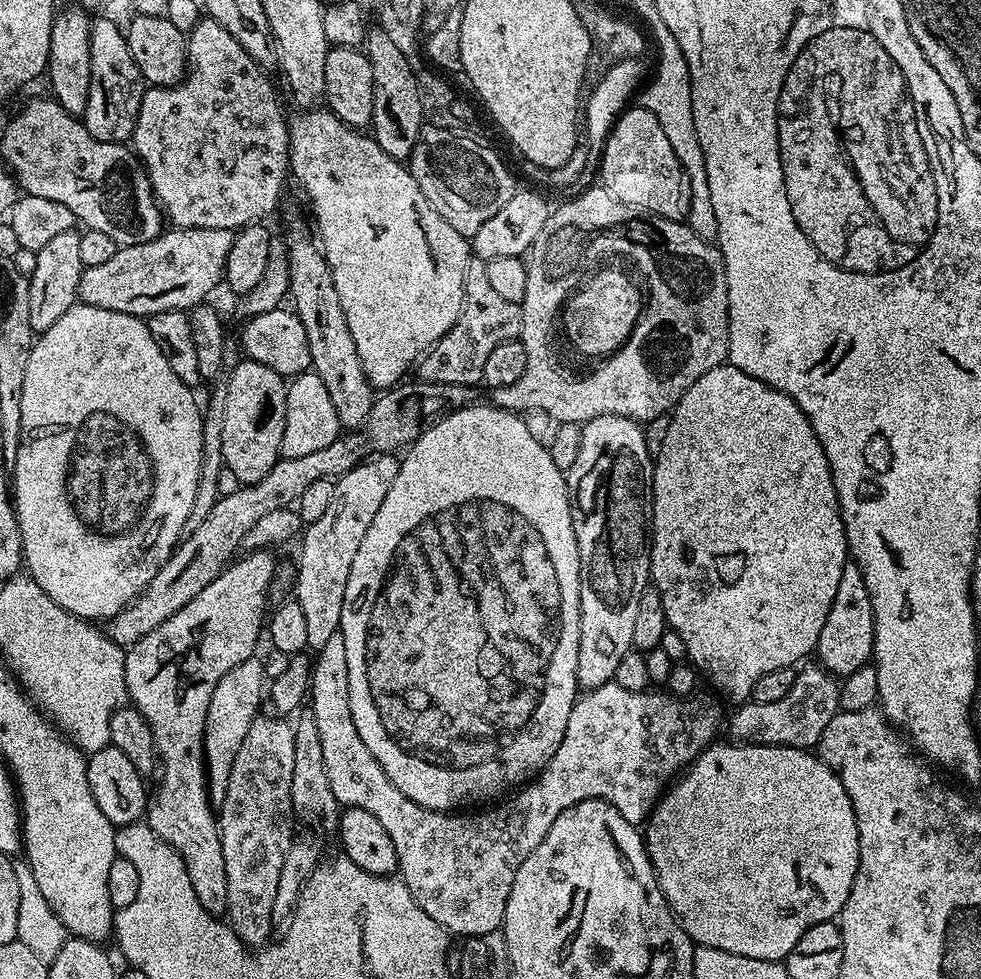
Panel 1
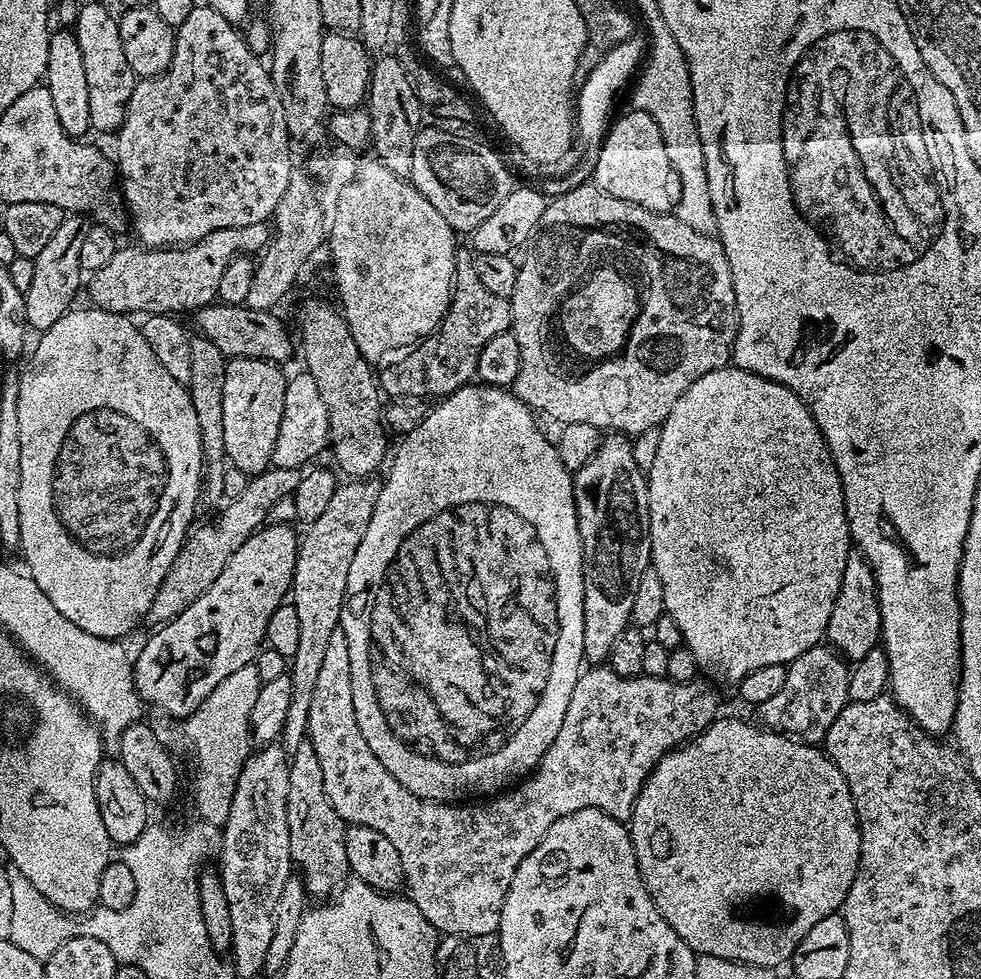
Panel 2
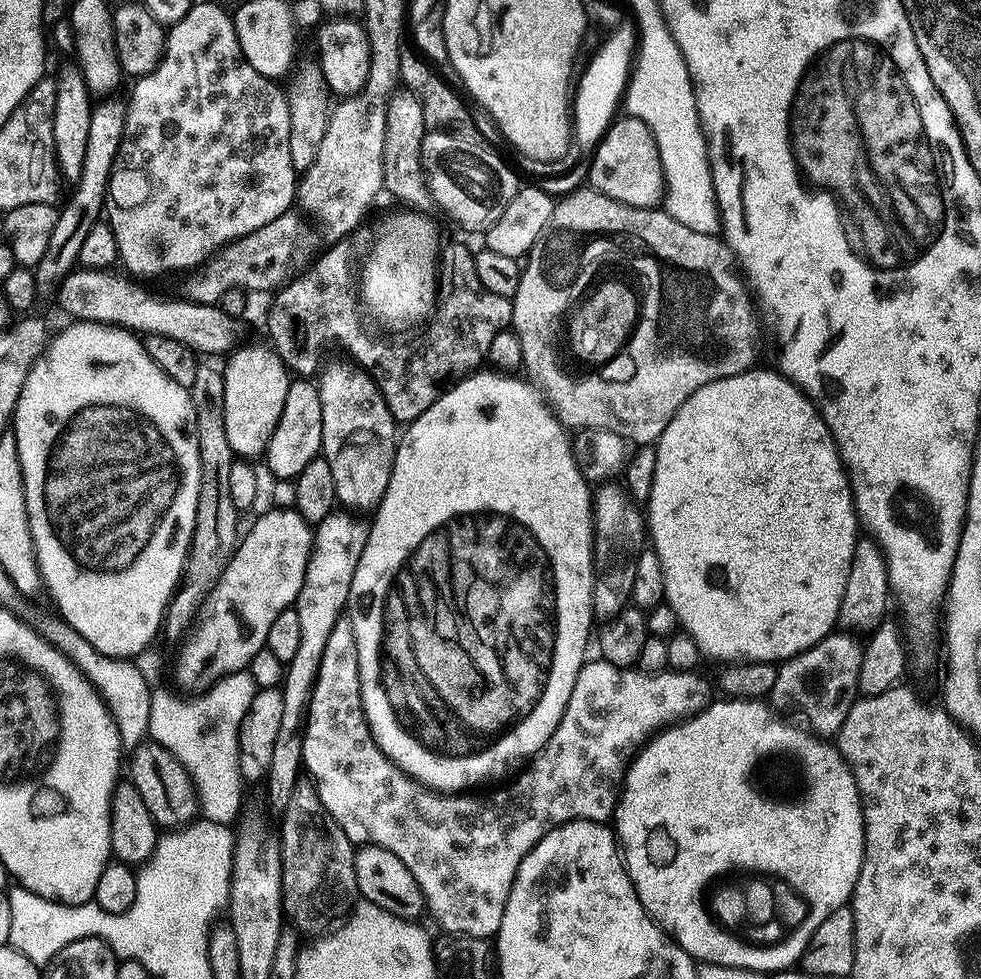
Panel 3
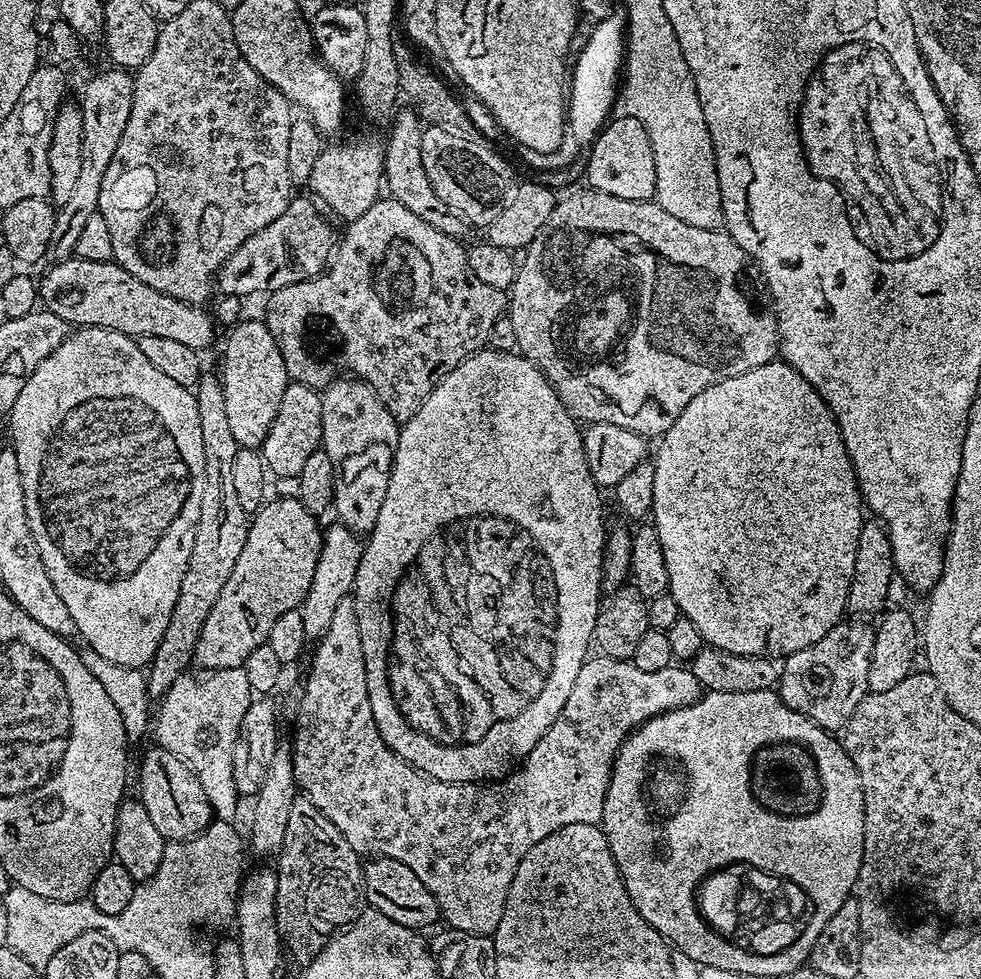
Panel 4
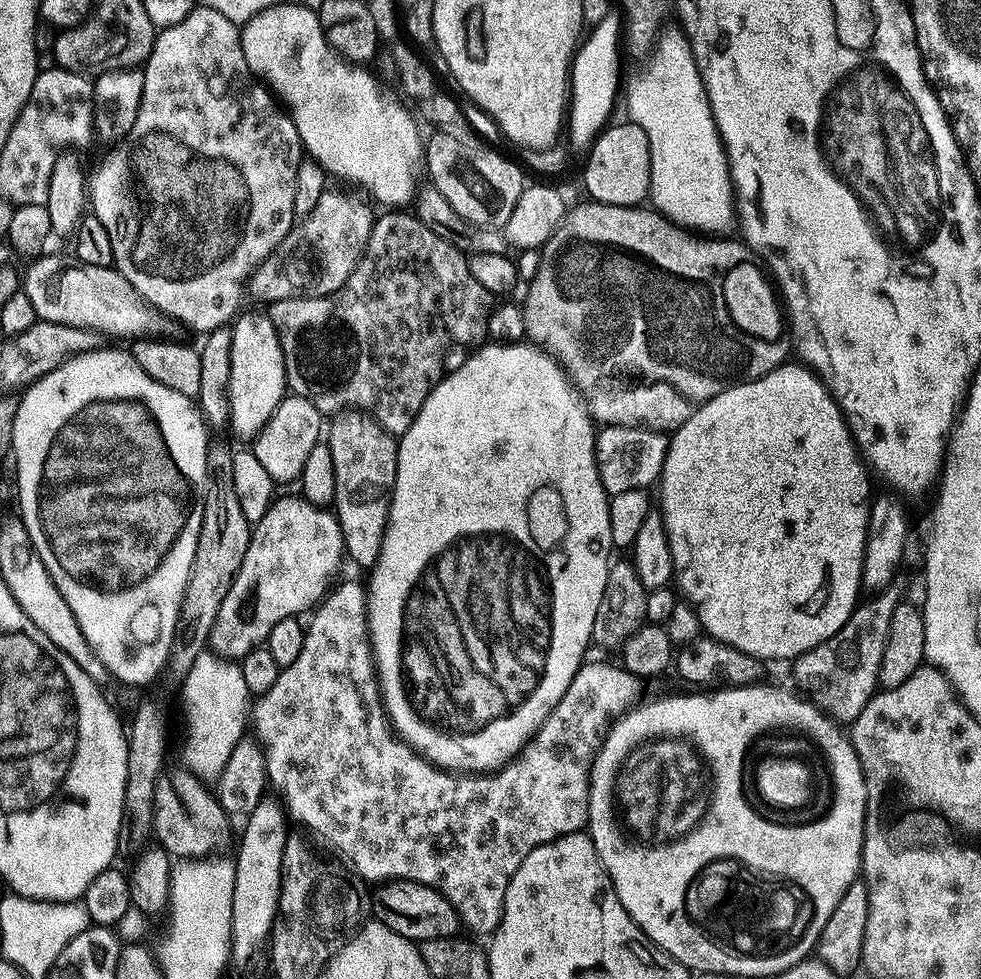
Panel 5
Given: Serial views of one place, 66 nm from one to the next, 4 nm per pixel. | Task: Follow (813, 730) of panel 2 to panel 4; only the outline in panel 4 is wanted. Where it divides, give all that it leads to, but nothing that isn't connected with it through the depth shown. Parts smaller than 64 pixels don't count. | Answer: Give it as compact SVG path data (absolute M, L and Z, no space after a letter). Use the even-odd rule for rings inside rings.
M856 618L851 622L853 624L848 624L849 622L835 624L830 634L826 634L826 638L818 638L814 646L783 657L780 670L778 685L780 701L790 710L800 712L806 718L813 720L819 728L825 728L827 732L833 734L844 729L846 722L850 722L854 710L858 710L858 702L862 702L862 698L869 693L866 670L870 668L870 654L874 650L876 634L873 625L863 619Z

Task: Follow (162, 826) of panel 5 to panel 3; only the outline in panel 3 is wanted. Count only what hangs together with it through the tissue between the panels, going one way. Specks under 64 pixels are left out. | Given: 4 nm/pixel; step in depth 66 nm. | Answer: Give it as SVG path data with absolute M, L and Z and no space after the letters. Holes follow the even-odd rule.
M145 738L135 745L132 752L132 776L130 783L142 794L142 802L150 810L150 814L156 819L157 825L168 830L175 830L189 822L195 821L198 816L198 801L196 787L188 777L188 771L158 743L157 740Z

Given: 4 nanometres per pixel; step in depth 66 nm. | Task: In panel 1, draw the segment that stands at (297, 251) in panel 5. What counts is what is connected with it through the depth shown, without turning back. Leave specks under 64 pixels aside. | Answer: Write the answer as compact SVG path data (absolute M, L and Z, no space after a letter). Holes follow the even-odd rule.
M172 226L152 241L117 247L114 258L85 268L80 275L79 303L141 318L170 310L188 312L194 305L205 303L216 283L224 280L233 235L230 228Z

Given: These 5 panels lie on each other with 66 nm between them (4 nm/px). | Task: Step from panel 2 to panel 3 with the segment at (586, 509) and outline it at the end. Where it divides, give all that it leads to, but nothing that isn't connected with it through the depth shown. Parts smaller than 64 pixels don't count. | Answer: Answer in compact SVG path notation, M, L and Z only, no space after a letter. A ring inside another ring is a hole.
M601 483L592 497L592 610L597 617L613 618L629 607L632 598L634 570L638 570L638 558L646 550L646 516L623 483L606 483Z

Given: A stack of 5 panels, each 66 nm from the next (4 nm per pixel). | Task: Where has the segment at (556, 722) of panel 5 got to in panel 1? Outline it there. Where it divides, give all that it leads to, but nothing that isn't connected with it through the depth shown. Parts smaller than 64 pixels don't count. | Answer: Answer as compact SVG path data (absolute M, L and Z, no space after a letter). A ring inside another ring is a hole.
M339 634L334 638L330 638L330 642L326 642L326 646L322 646L315 653L311 670L310 703L312 702L312 705L310 705L310 711L314 722L318 722L318 735L322 738L322 755L326 761L326 778L330 778L330 790L334 790L334 798L337 805L344 808L365 808L370 810L370 814L374 814L374 818L378 818L378 822L382 822L382 827L386 829L386 834L390 834L390 842L394 842L394 850L398 854L398 872L404 881L404 885L408 887L410 894L418 902L418 906L422 906L422 910L426 910L426 914L430 914L430 918L434 918L434 922L441 924L445 932L453 937L460 936L459 938L481 936L482 934L501 931L504 915L506 914L506 902L510 898L510 890L514 886L514 874L518 874L518 866L522 866L522 862L526 862L526 858L530 858L530 854L534 854L534 850L538 850L538 842L542 842L542 838L546 838L550 826L554 826L554 822L558 819L558 814L562 814L562 810L570 810L570 806L574 806L583 800L605 800L610 802L610 806L614 806L614 810L618 810L618 814L622 814L622 818L626 818L626 822L637 826L643 825L648 817L652 815L656 803L660 801L660 797L664 795L669 785L687 769L688 765L695 762L713 744L717 739L716 731L719 728L721 731L722 728L722 716L720 720L719 706L714 701L700 696L701 694L693 694L681 698L671 695L664 690L645 690L642 692L626 690L625 687L618 686L615 683L589 688L583 694L577 695L574 706L570 710L570 722L566 722L566 734L562 738L562 746L558 746L558 750L554 750L554 758L550 758L548 765L535 778L529 780L519 790L513 791L510 798L508 798L512 800L505 799L503 802L500 802L505 802L505 804L497 803L495 806L492 806L497 806L497 808L489 807L487 810L484 810L489 810L489 812L484 812L481 816L457 814L455 811L435 812L426 806L418 806L418 802L410 802L410 798L406 798L406 794L402 794L402 790L398 790L398 786L394 786L394 782L390 782L390 778L386 778L386 774L382 770L382 766L378 766L374 754L370 754L370 750L366 750L366 742L362 742L362 737L358 735L358 726L354 726L354 718L350 714L350 686L348 685L348 671L346 670L346 642Z

